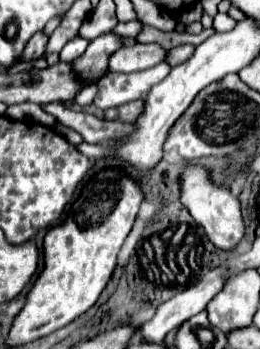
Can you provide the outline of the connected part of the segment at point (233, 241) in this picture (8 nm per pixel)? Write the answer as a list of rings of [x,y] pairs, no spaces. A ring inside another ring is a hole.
[[[190,165],[184,169],[182,177],[182,203],[190,211],[196,223],[200,223],[206,229],[208,239],[222,251],[234,249],[240,239],[244,237],[244,221],[240,213],[240,203],[238,199],[224,187],[218,187],[216,183],[210,181],[208,171],[200,165]]]

